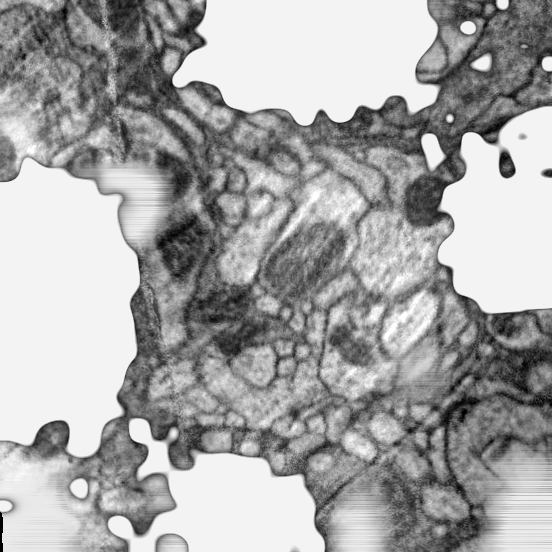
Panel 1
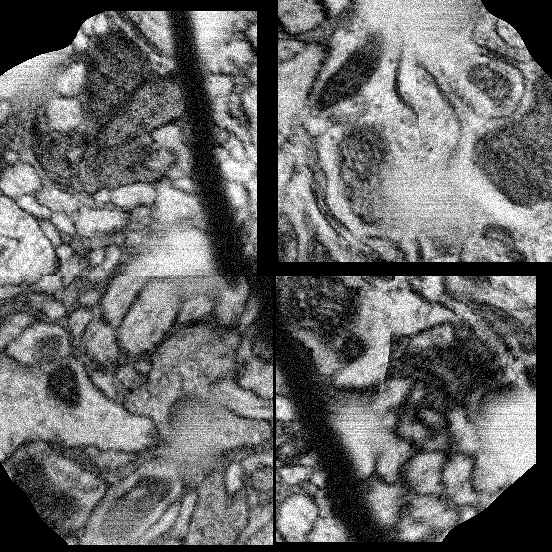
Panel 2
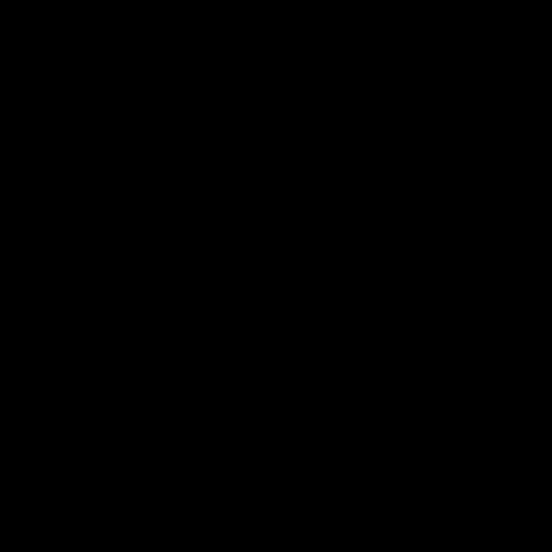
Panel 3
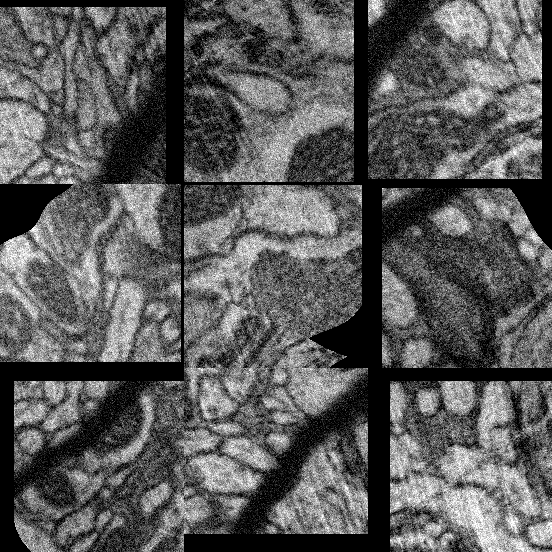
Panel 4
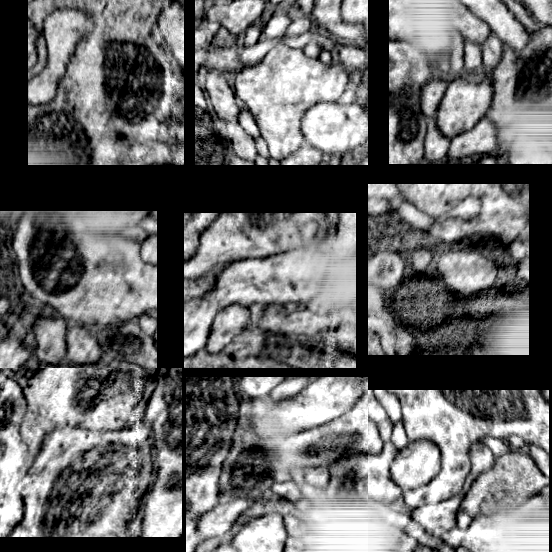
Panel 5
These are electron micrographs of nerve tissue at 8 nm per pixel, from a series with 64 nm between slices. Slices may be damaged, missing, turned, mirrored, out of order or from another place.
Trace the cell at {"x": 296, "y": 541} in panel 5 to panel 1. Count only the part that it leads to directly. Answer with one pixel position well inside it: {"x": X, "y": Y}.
{"x": 286, "y": 367}

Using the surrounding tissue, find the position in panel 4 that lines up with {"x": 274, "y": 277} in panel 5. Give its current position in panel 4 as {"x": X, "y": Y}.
{"x": 488, "y": 529}

